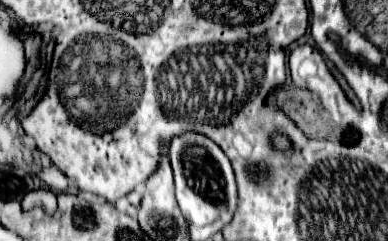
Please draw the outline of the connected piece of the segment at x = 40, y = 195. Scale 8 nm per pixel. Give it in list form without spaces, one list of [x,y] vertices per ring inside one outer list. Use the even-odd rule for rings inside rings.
[[[47,188],[45,190],[33,190],[33,192],[25,194],[25,198],[23,198],[21,204],[23,204],[25,210],[31,210],[37,204],[42,204],[44,210],[50,212],[52,215],[57,208],[57,196],[51,190],[47,190]]]

